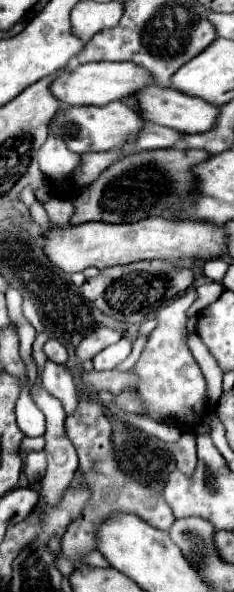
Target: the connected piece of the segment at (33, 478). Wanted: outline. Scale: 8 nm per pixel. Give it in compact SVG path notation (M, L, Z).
M38 451L38 453L28 453L26 457L26 477L30 483L36 483L44 477L46 473L46 453Z

